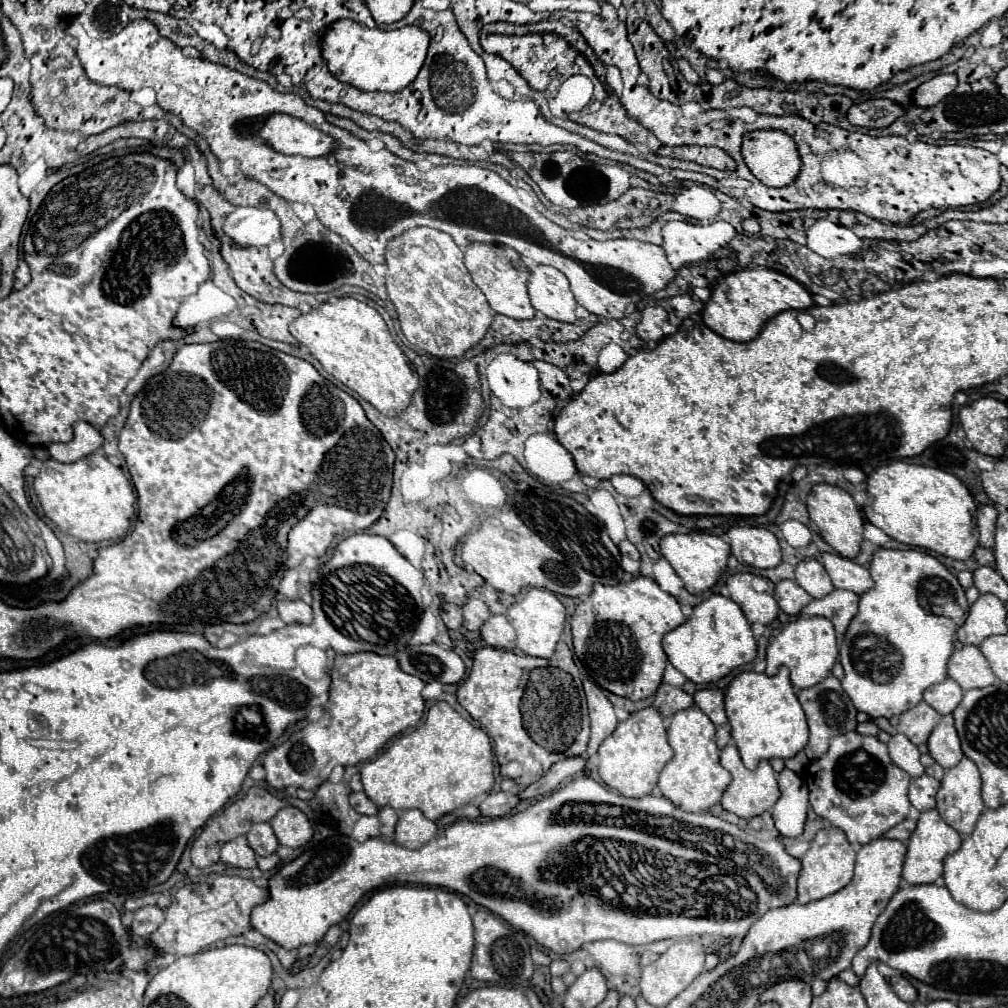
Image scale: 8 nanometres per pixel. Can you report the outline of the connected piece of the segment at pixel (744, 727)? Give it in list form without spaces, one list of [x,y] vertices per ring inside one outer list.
[[[784,666],[776,676],[752,670],[738,672],[724,692],[724,710],[730,724],[732,742],[736,744],[740,760],[748,770],[754,770],[758,762],[770,760],[772,756],[786,760],[802,750],[808,742],[806,718]]]

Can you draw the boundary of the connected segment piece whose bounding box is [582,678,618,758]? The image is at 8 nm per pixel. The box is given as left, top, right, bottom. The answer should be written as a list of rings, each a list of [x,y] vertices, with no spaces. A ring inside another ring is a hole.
[[[582,678],[582,688],[586,692],[586,702],[588,702],[588,712],[590,712],[590,724],[592,724],[592,732],[590,732],[590,742],[588,742],[588,750],[586,756],[594,756],[600,748],[600,744],[604,742],[606,736],[612,734],[612,730],[616,728],[616,716],[612,710],[612,704],[608,702],[608,698],[604,696],[604,690],[594,684],[588,678]]]

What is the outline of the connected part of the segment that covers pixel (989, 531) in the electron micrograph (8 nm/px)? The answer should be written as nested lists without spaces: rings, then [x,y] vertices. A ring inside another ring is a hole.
[[[980,506],[978,508],[978,528],[980,528],[980,544],[992,548],[994,544],[994,526],[996,526],[998,510],[994,506]]]

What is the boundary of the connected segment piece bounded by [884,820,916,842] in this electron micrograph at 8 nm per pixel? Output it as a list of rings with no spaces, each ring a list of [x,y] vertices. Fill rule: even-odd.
[[[902,820],[898,826],[894,826],[894,828],[890,828],[886,834],[884,834],[884,838],[890,838],[890,840],[900,840],[900,842],[906,842],[908,840],[908,836],[910,836],[910,832],[914,830],[914,820]]]

